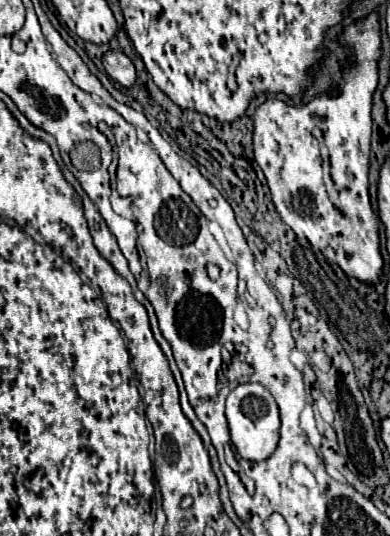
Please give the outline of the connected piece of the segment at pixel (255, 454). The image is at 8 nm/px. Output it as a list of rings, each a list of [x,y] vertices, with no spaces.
[[[244,383],[234,387],[226,399],[226,419],[232,443],[242,459],[264,461],[274,453],[280,439],[280,413],[268,389],[258,383]]]

